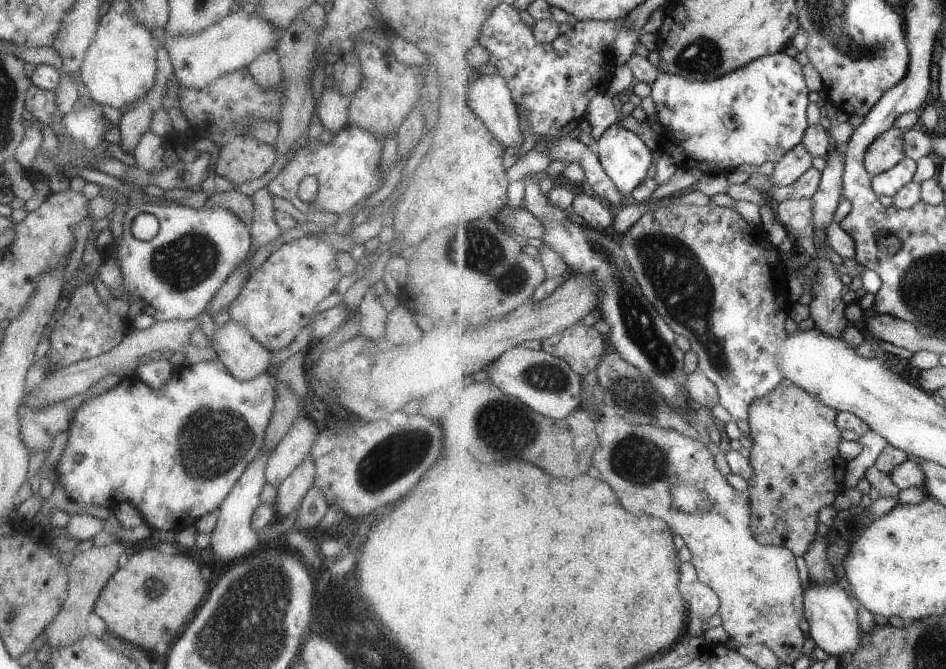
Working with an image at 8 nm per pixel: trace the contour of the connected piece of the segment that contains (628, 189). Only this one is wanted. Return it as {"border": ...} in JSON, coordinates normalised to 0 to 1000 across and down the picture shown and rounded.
{"border":[[[652,182],[643,190],[631,211],[630,226],[642,260],[651,272],[654,284],[665,293],[682,268],[690,260],[691,226],[671,197],[661,194]]]}

